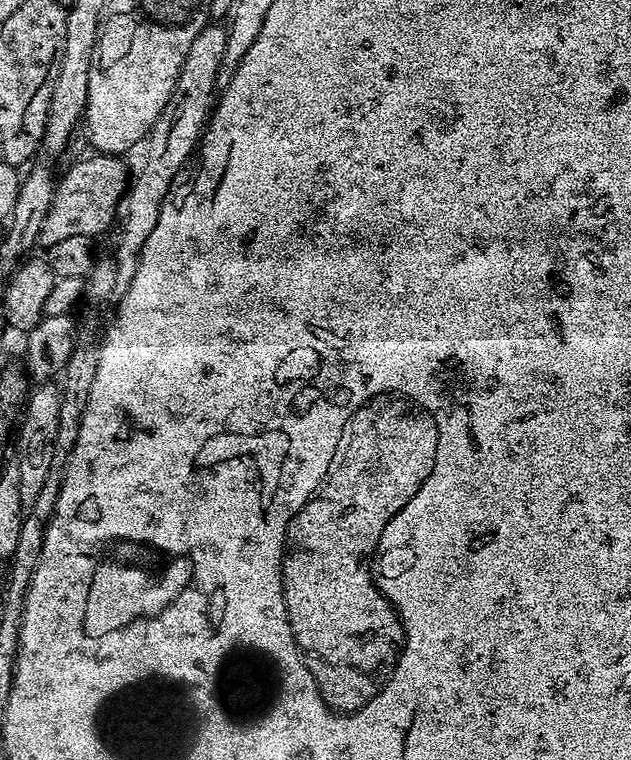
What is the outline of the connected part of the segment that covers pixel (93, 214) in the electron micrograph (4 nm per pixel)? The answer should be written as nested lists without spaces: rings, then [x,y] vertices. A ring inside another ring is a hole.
[[[91,155],[70,165],[68,173],[59,177],[54,202],[50,202],[50,214],[46,214],[46,222],[42,222],[38,239],[41,249],[46,250],[54,246],[54,242],[63,242],[65,238],[75,236],[99,238],[111,226],[112,219],[115,216],[117,219],[118,209],[130,183],[130,169],[119,155]]]

